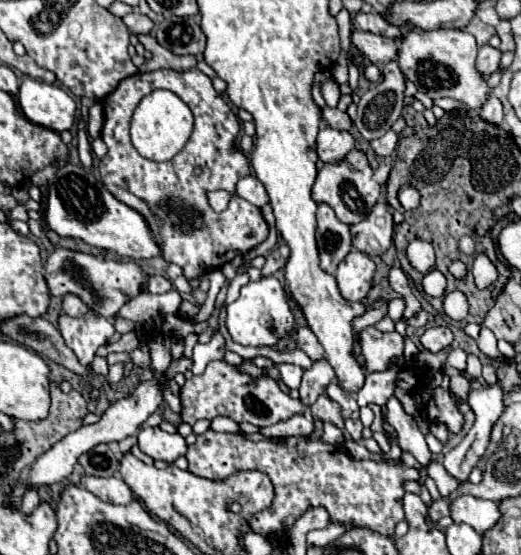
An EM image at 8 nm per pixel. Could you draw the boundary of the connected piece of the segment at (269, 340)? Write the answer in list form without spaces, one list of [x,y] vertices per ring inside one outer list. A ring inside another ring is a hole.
[[[264,276],[260,282],[248,282],[240,288],[238,300],[226,304],[226,330],[232,340],[242,346],[274,346],[290,328],[294,328],[294,314],[282,284],[274,276]]]

